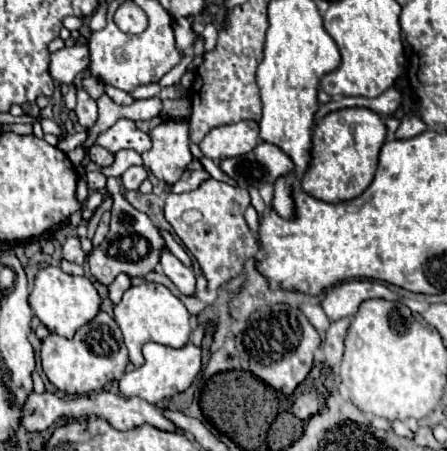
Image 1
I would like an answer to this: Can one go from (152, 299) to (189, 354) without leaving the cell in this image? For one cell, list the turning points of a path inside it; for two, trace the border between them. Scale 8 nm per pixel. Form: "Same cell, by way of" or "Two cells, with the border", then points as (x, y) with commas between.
Two cells, with the border (132, 368), (141, 367), (145, 363), (142, 349), (150, 341), (161, 343), (168, 347), (175, 347), (176, 349), (184, 347), (189, 342)

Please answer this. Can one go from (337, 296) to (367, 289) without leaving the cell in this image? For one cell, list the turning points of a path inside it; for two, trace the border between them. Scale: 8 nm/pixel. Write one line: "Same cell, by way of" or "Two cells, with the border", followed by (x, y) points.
Same cell, by way of (352, 287)

